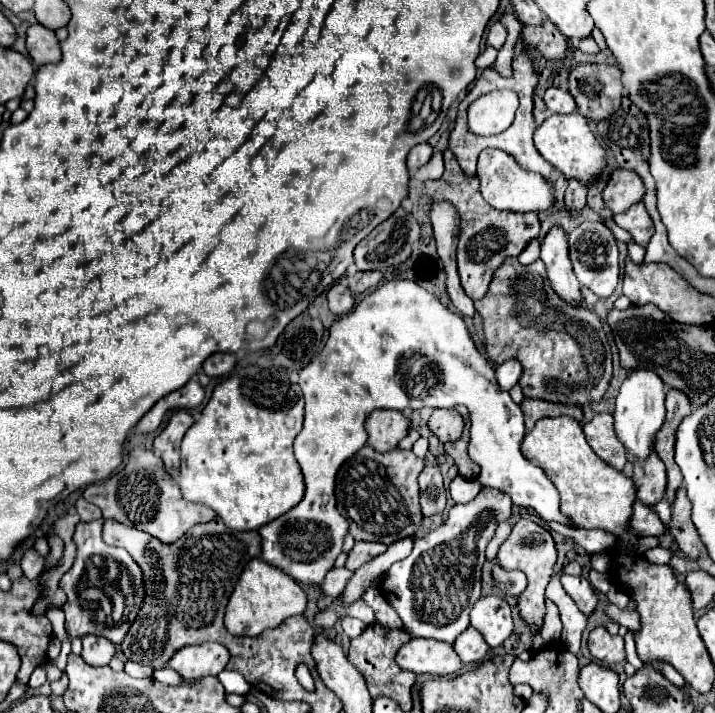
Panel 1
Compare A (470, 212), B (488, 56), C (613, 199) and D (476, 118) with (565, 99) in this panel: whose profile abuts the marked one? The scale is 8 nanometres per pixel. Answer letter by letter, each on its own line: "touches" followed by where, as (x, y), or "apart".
A: apart
B: apart
C: apart
D: apart

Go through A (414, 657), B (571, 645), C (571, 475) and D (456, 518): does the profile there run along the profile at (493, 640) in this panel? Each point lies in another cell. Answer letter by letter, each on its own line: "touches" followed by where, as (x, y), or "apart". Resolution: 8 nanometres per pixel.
A: apart
B: apart
C: apart
D: touches (471, 610)

